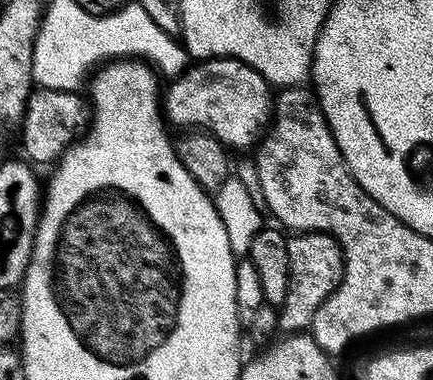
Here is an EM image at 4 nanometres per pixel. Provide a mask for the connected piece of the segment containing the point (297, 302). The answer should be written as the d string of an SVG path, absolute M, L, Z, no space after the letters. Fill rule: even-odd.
M292 232L287 237L289 247L289 291L285 293L285 303L278 306L279 327L284 334L299 335L310 330L313 315L333 295L333 291L343 278L343 252L338 241L334 241L327 233L297 233Z

